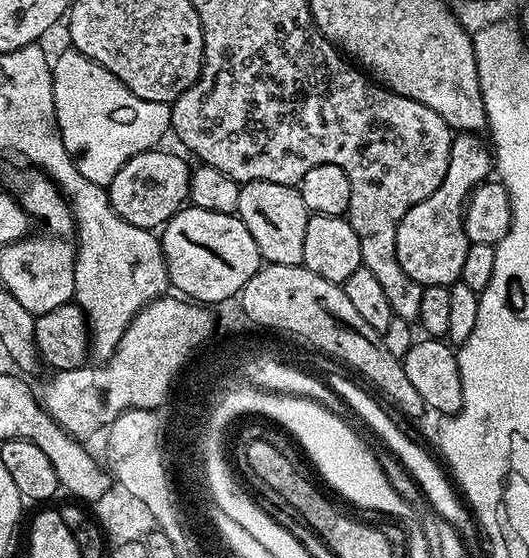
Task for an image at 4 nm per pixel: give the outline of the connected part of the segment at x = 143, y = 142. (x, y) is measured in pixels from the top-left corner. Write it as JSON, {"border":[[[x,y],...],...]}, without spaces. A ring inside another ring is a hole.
{"border":[[[64,48],[59,58],[54,58],[51,66],[53,79],[53,103],[55,104],[55,122],[59,124],[61,143],[65,143],[65,151],[69,151],[71,161],[89,179],[89,183],[110,186],[113,175],[133,159],[133,155],[141,155],[145,151],[156,148],[163,136],[168,136],[171,127],[171,107],[168,103],[153,103],[149,99],[137,99],[117,75],[105,71],[93,59],[81,55],[73,48]]]}

